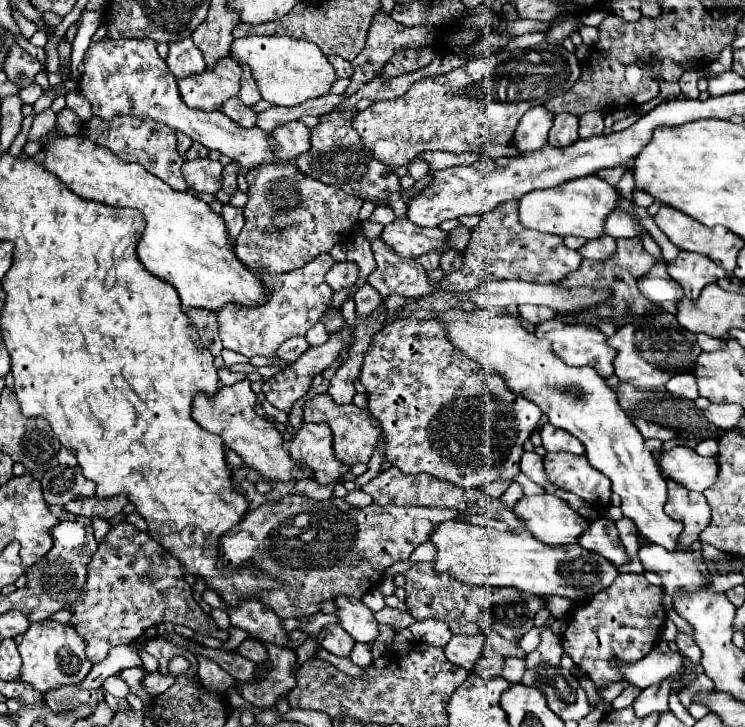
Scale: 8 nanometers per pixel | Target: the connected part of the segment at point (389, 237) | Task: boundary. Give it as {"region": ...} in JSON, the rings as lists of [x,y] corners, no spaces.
{"region":[[[406,218],[388,224],[382,230],[382,238],[402,258],[416,258],[434,250],[450,250],[450,232],[440,228],[420,228]]]}

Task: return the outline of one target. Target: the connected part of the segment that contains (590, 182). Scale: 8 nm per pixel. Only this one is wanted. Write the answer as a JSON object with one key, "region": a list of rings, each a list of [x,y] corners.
{"region":[[[598,176],[576,178],[556,188],[532,190],[518,200],[518,218],[526,228],[558,236],[598,238],[604,234],[604,220],[616,208],[618,190]]]}

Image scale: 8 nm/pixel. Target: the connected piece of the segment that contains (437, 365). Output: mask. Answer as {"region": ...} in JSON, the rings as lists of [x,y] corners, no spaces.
{"region":[[[410,318],[396,320],[394,324],[386,324],[372,338],[372,344],[364,352],[364,362],[362,362],[362,368],[360,368],[360,382],[368,392],[368,402],[370,402],[368,410],[382,424],[382,432],[384,432],[384,438],[386,438],[386,458],[394,466],[398,466],[404,474],[426,472],[426,474],[432,474],[432,476],[436,476],[440,480],[446,480],[446,482],[452,482],[452,484],[456,480],[460,488],[480,488],[480,486],[486,486],[486,484],[490,484],[498,478],[514,478],[516,472],[520,470],[518,464],[520,464],[520,458],[522,458],[522,452],[524,452],[522,444],[530,438],[532,430],[538,426],[538,420],[542,416],[538,404],[532,404],[532,400],[526,400],[524,396],[516,396],[516,394],[508,392],[508,384],[504,384],[504,380],[500,380],[500,376],[496,376],[494,372],[484,370],[482,364],[476,364],[474,360],[468,360],[468,358],[464,358],[464,354],[456,352],[456,346],[448,340],[446,324],[438,318],[432,318],[428,322],[418,322],[418,324],[410,324]]]}

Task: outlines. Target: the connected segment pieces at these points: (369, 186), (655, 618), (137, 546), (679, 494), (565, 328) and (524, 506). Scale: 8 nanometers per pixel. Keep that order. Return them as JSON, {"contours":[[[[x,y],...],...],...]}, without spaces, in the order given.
{"contours":[[[[344,112],[344,114],[324,114],[322,122],[312,128],[312,148],[296,158],[298,168],[310,176],[316,178],[324,184],[332,184],[346,194],[360,196],[362,200],[370,200],[374,204],[386,204],[394,210],[396,218],[406,216],[406,202],[400,196],[400,182],[394,172],[390,172],[388,166],[378,162],[368,148],[364,148],[360,136],[356,130],[350,126],[350,118],[354,112]]],[[[620,574],[610,588],[594,594],[586,606],[578,606],[572,612],[562,646],[598,688],[606,688],[612,682],[620,682],[620,672],[612,668],[612,656],[626,664],[644,658],[660,640],[660,630],[666,620],[664,616],[660,586],[650,584],[642,574]]],[[[128,522],[112,526],[106,542],[98,546],[98,552],[88,564],[84,598],[78,604],[72,604],[70,612],[70,624],[88,642],[86,656],[92,664],[104,660],[108,648],[130,644],[140,638],[146,628],[162,622],[182,624],[220,640],[228,638],[228,632],[216,628],[210,614],[194,602],[192,586],[184,580],[180,562],[150,538],[148,532],[142,532]]],[[[668,480],[668,500],[664,506],[666,514],[684,524],[684,538],[682,542],[690,546],[698,540],[700,532],[710,522],[710,506],[700,492],[688,492],[682,484]]],[[[552,318],[536,326],[536,336],[552,342],[552,350],[570,366],[592,366],[602,378],[614,376],[616,350],[608,344],[608,336],[592,324],[566,324],[560,318]]],[[[540,494],[540,496],[522,496],[514,514],[526,520],[526,528],[544,544],[576,544],[576,538],[588,526],[576,510],[568,506],[566,500]]]]}

